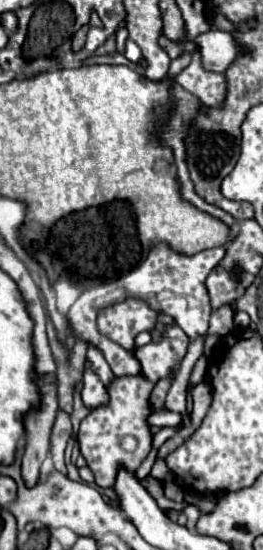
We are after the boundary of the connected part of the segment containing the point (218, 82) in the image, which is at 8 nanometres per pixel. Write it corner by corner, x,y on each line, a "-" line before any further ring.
197,50
197,96
207,104
209,108
221,108
225,102
225,74
209,72
201,64
201,52

